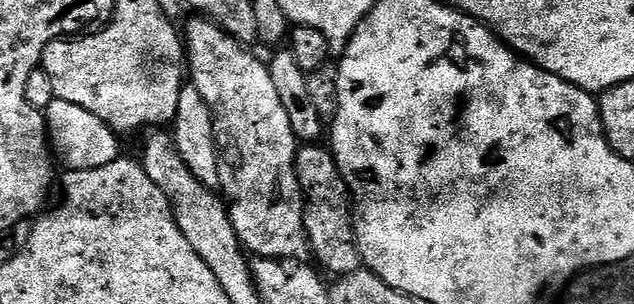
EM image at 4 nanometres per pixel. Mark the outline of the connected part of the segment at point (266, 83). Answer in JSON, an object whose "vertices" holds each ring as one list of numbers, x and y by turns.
{"vertices":[[192,18,188,24,188,36,186,32,186,72,190,77,190,83,198,90,198,94,202,94,202,98,206,100,206,106,210,108,212,115,212,125,214,126,214,134,216,135,216,151,220,154,220,186,219,191,222,193,223,199,226,201,228,217,234,226,237,238,245,253,251,254,253,257,262,260,299,260,307,261,310,256,308,247,308,235,304,229,304,210,302,207,300,183,296,177,296,150,298,141,294,130,290,130,290,120,286,118,286,110,282,107,282,101,278,98,278,90,274,86,274,81,270,78,270,70,267,63,252,53,239,40,228,35,224,29,219,28,207,18]]}

